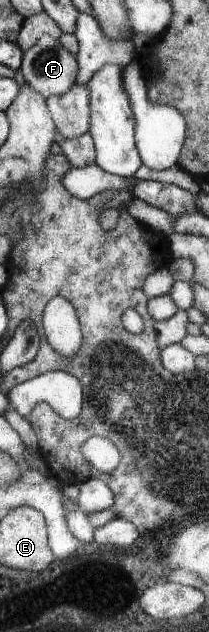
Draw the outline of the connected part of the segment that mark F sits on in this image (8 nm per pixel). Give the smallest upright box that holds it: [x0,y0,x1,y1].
[18,34,78,99]

